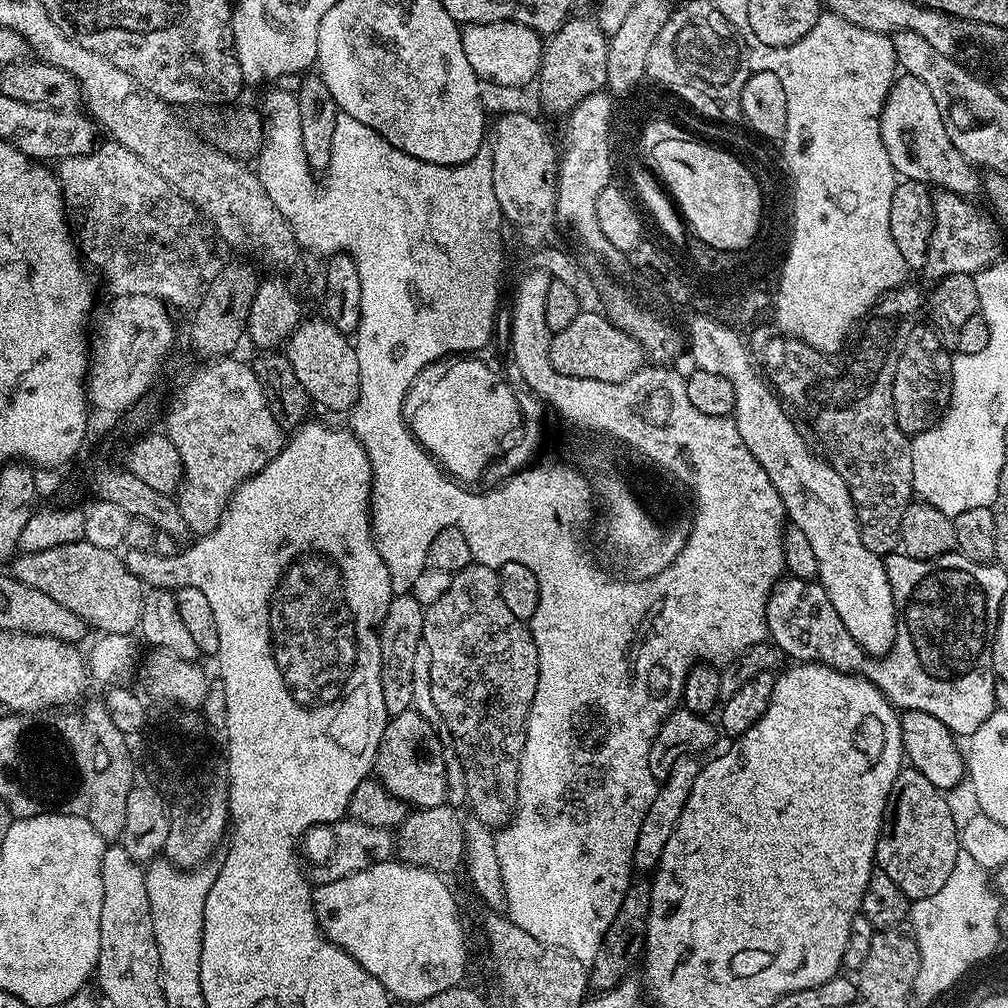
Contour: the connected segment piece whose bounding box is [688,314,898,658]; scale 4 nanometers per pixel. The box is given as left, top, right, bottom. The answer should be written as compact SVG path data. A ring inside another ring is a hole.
M696 314L691 318L688 348L696 363L693 365L730 382L736 399L734 419L738 434L744 444L755 444L752 456L772 479L784 503L787 519L802 530L810 541L814 558L818 558L818 583L826 590L830 606L838 610L838 618L842 618L842 626L850 630L850 638L854 638L857 649L864 651L865 648L872 658L887 656L896 641L896 603L884 569L884 560L866 550L866 542L862 542L856 507L846 482L842 482L842 474L807 448L801 431L796 430L787 414L779 408L781 401L758 371L753 353L751 356L747 346L740 341L741 333L711 320L709 316ZM769 410L775 410L774 420ZM773 422L774 434L771 431Z

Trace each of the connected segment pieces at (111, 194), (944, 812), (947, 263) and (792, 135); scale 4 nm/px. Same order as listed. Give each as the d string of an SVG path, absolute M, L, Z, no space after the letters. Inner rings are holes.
M107 142L101 146L93 147L92 151L86 156L65 156L59 161L60 167L60 188L64 191L64 196L68 199L67 207L81 208L84 211L84 244L82 240L82 252L85 257L89 256L94 263L100 267L102 275L108 279L108 284L113 288L115 295L150 295L156 296L158 299L167 302L169 305L189 304L195 305L198 300L198 293L202 288L202 280L200 284L200 251L204 248L204 228L200 222L202 221L201 213L196 205L190 203L173 185L163 180L160 174L152 169L149 164L139 160L137 156L130 150L126 150L126 146L115 142Z
M911 766L901 767L898 778L894 778L894 786L890 790L888 809L884 811L884 821L880 827L880 837L876 843L876 864L879 871L885 872L894 886L908 896L909 901L915 902L922 898L930 898L937 890L946 886L946 878L950 878L950 870L954 870L954 862L960 853L960 833L958 820L952 817L952 808L941 789L929 782L924 775Z
M940 190L933 195L932 233L922 269L923 275L929 276L929 281L935 282L944 276L963 272L977 274L1001 259L1001 233L998 231L993 217L991 215L983 216L972 203L973 201L969 197L960 196L957 192Z
M825 11L824 24L826 24L826 38L824 34L818 34L818 38L810 42L810 46L804 46L806 58L798 66L784 66L778 76L784 85L786 98L788 99L788 131L787 139L792 139L789 146L788 168L792 179L792 241L787 241L786 255L783 257L778 273L778 283L774 293L774 309L776 308L776 320L780 323L779 331L785 336L804 335L805 340L811 344L817 344L820 348L836 348L840 337L844 335L844 329L851 324L853 317L859 316L865 306L877 303L885 294L893 291L897 286L903 285L906 265L902 254L898 254L898 246L894 246L894 238L890 238L890 198L892 191L898 183L898 173L890 162L890 154L886 154L886 146L882 146L880 137L880 107L884 104L884 98L898 72L894 46L891 35L866 30L862 26L854 26L854 22L846 22L846 18Z

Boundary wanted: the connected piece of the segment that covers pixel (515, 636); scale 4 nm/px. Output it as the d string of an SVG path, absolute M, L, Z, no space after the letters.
M468 564L463 570L452 576L450 586L442 598L424 609L424 635L422 648L428 662L428 689L430 698L434 698L434 706L438 706L439 723L444 724L446 731L452 735L452 744L456 747L456 756L460 759L460 772L464 775L464 792L468 795L468 804L472 807L471 815L489 826L503 826L512 818L516 810L516 787L518 786L518 766L524 745L524 727L528 721L528 708L532 705L534 690L538 680L538 650L534 646L532 629L525 621L514 618L506 602L502 602L498 572L492 564Z

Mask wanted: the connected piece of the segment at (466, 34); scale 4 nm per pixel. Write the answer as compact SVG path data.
M509 18L498 22L485 21L484 24L463 25L460 37L462 50L466 50L466 62L481 81L493 80L500 88L516 88L537 79L542 55L542 36L539 32Z

